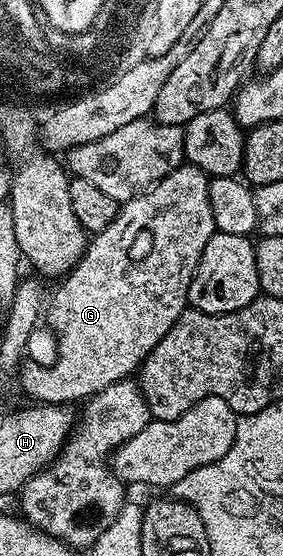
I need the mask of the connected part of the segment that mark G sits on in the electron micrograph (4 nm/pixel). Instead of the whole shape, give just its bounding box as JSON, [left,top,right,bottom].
[21,165,217,405]

